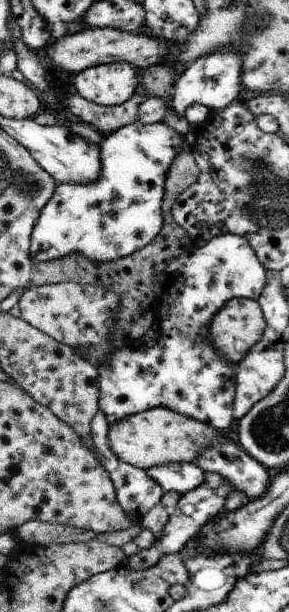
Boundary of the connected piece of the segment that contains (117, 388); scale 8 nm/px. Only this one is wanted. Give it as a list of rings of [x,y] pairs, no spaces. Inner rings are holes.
[[[220,235],[213,237],[201,247],[188,247],[185,253],[175,257],[155,285],[158,286],[154,305],[154,321],[149,331],[135,341],[126,341],[111,351],[109,359],[97,368],[99,381],[99,409],[103,411],[109,427],[129,415],[141,413],[153,408],[169,408],[175,413],[191,417],[201,423],[209,423],[215,429],[225,429],[233,425],[234,371],[231,361],[223,359],[209,341],[208,325],[215,313],[235,298],[247,298],[258,301],[269,273],[259,263],[255,251],[245,237],[238,235]]]

